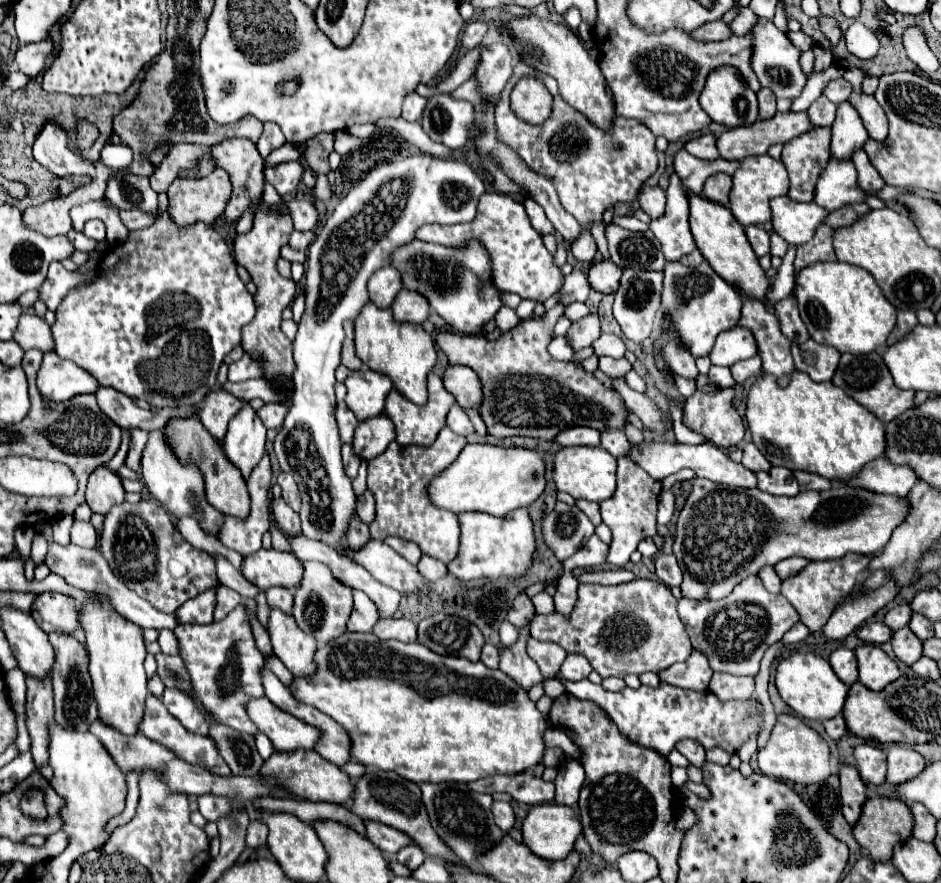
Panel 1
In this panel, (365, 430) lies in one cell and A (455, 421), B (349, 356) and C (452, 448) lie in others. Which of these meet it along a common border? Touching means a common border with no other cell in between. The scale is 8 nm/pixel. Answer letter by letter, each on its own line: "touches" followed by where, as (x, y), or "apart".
A: apart
B: apart
C: touches (382, 451)

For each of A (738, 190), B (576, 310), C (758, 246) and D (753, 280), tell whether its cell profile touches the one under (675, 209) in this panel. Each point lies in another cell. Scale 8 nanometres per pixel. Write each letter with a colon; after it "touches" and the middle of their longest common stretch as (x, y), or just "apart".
A: apart
B: apart
C: apart
D: touches (688, 220)

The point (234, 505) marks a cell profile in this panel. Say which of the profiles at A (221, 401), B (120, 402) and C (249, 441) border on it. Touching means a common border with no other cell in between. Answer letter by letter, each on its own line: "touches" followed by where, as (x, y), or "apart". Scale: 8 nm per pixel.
A: touches (206, 429)
B: touches (178, 416)
C: touches (231, 461)

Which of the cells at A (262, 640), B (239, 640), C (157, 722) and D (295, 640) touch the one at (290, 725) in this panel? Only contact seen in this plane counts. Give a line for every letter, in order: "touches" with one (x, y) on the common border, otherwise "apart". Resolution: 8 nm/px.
A: apart
B: touches (247, 712)
C: apart
D: apart

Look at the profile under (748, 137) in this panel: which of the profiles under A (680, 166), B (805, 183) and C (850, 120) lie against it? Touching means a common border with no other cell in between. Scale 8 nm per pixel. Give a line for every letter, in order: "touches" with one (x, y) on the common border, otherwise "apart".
A: touches (729, 159)
B: touches (798, 135)
C: apart

